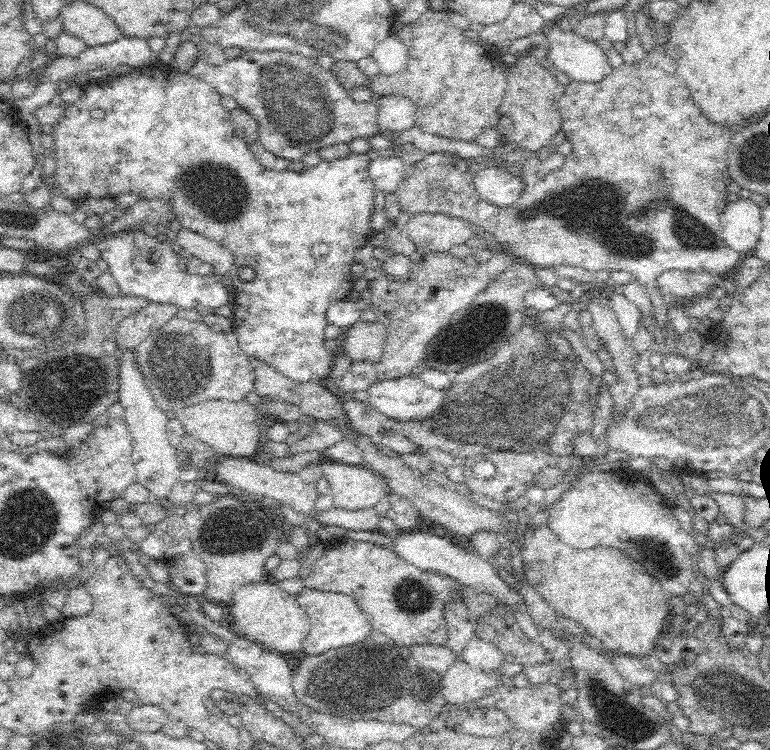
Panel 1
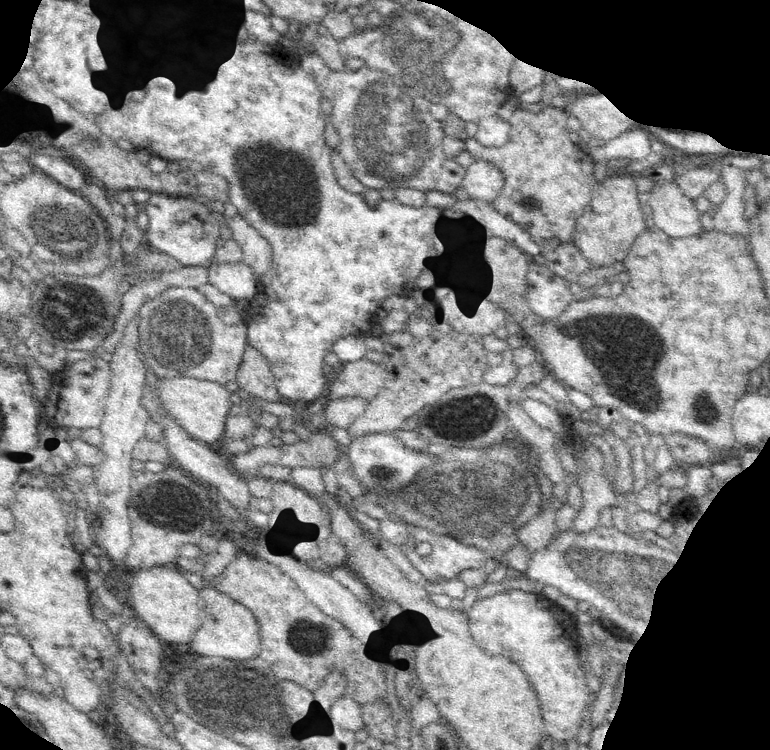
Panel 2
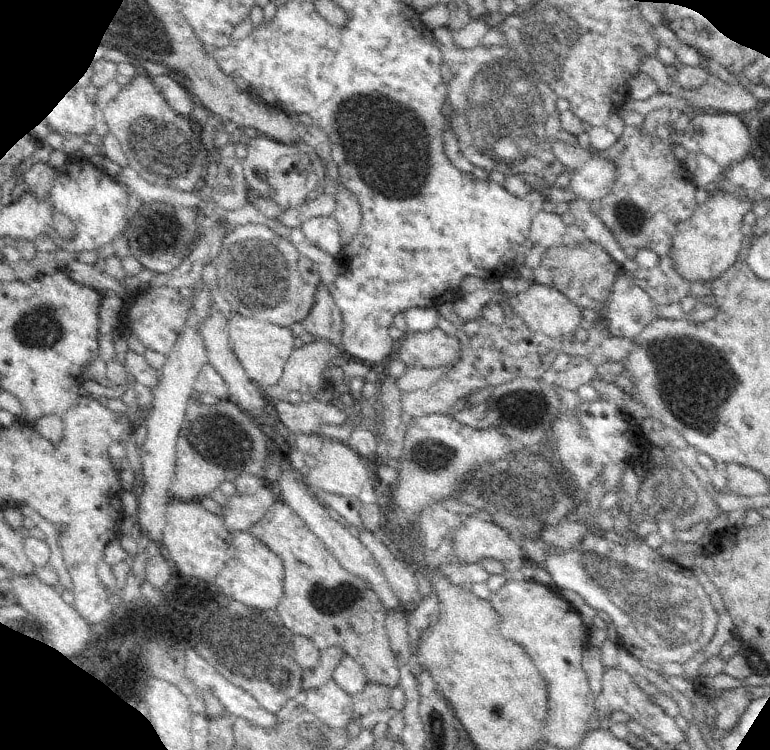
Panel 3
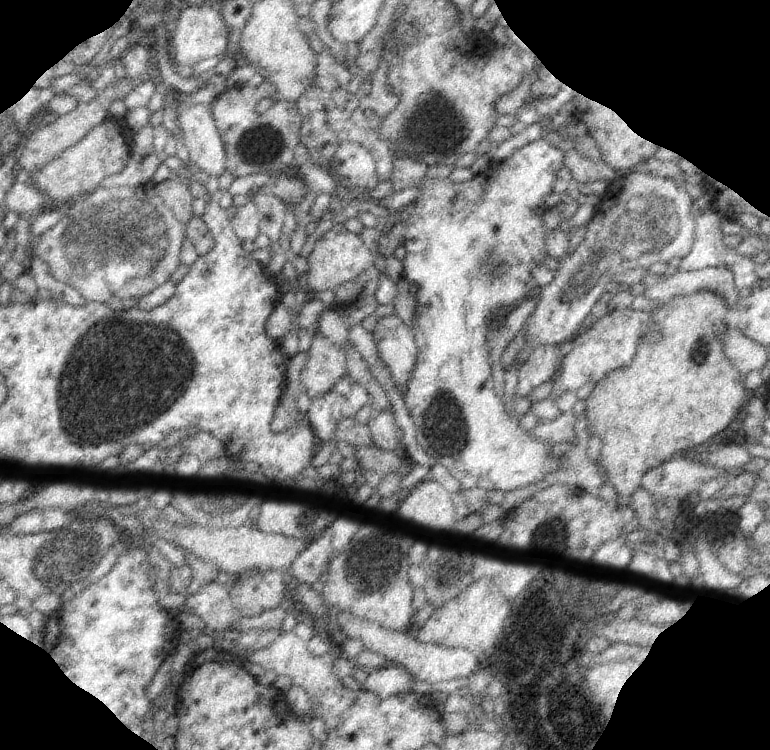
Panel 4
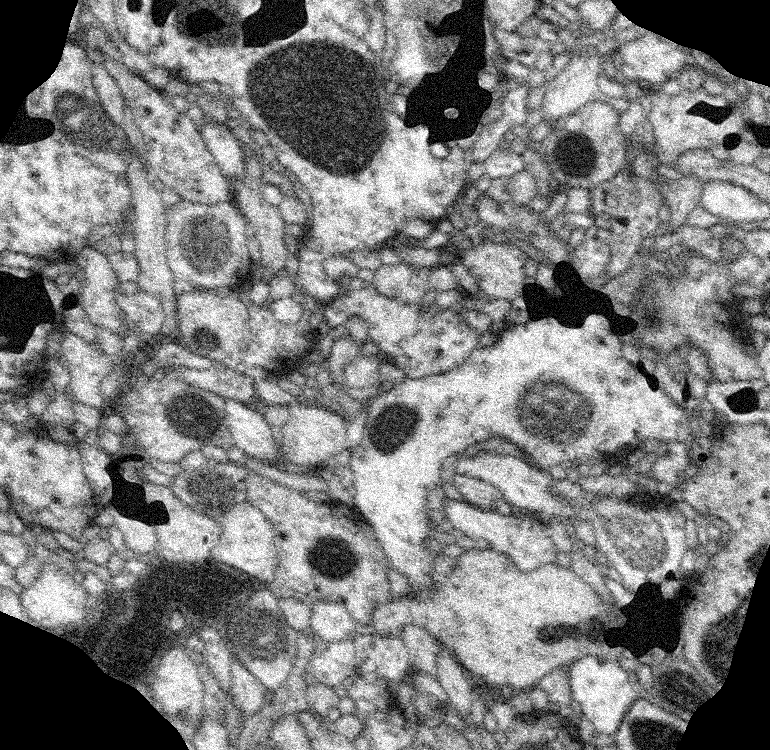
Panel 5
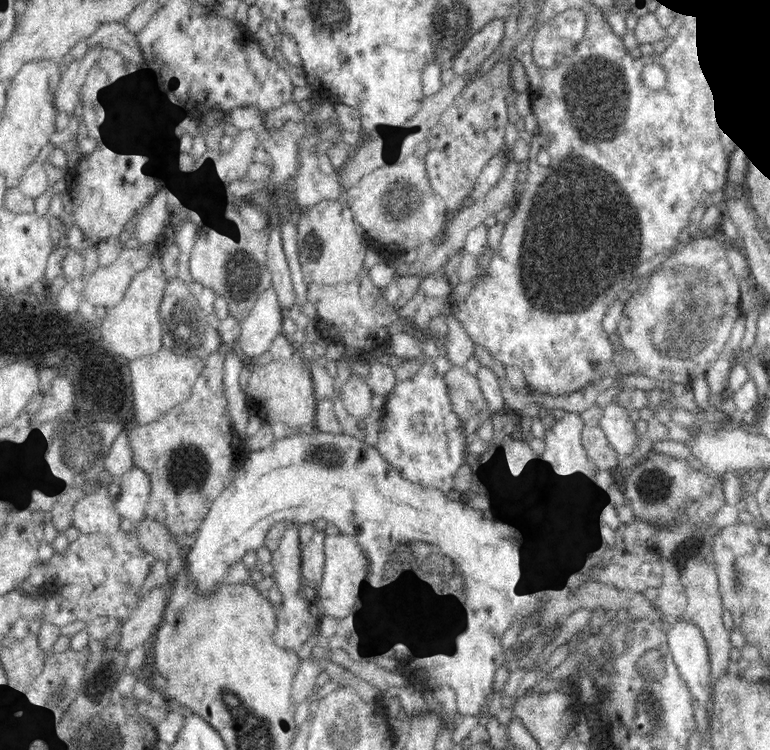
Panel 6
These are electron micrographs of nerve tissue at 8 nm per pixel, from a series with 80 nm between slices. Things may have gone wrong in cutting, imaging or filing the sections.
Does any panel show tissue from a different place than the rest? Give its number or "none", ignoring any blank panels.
none

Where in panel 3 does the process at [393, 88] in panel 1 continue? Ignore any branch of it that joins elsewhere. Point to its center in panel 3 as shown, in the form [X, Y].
[653, 191]

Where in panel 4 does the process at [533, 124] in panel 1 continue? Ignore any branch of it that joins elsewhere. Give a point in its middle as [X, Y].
[270, 37]

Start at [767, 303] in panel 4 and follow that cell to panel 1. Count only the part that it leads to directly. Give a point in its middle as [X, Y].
[758, 575]

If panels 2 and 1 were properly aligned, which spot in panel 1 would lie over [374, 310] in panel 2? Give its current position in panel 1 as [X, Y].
[347, 267]

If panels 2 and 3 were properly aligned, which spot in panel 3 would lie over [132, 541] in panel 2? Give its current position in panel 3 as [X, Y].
[174, 470]

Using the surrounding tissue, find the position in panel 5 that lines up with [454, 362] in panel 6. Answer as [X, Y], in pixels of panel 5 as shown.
[370, 271]

